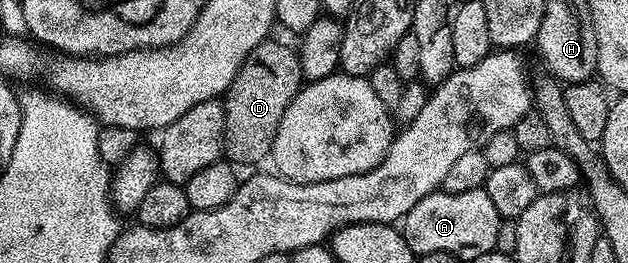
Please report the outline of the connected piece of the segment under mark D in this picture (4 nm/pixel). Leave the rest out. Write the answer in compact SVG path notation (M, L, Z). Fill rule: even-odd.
M267 39L251 51L243 67L235 75L231 87L223 95L225 106L225 148L224 156L234 166L257 165L268 158L273 151L275 131L283 120L283 111L300 91L301 58L298 50L281 41Z

